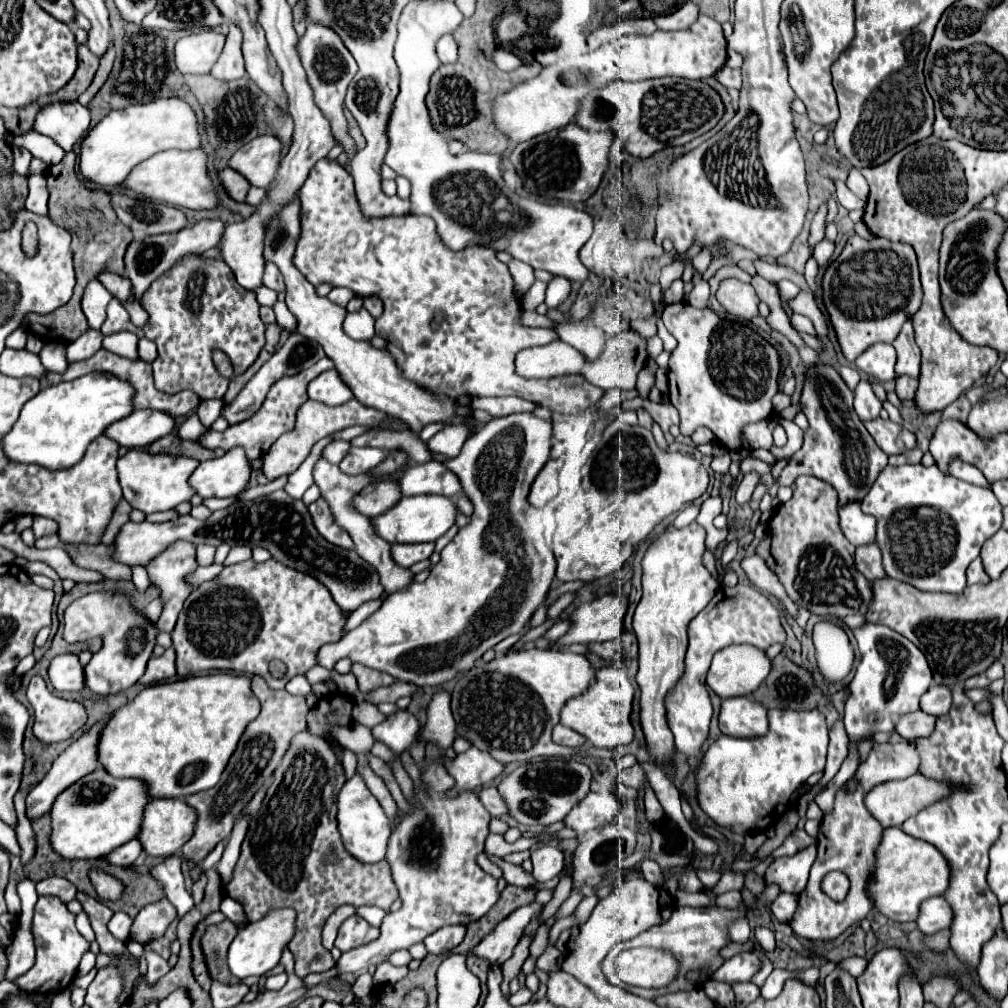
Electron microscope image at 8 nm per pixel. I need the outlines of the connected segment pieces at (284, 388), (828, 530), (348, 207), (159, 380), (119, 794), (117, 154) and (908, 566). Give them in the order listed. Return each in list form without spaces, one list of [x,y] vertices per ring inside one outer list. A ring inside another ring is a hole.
[[[321,358],[315,366],[291,376],[291,378],[281,378],[279,382],[273,384],[273,388],[269,390],[263,406],[259,408],[259,412],[255,416],[251,416],[249,420],[241,422],[241,424],[235,424],[235,426],[229,426],[225,432],[215,432],[211,428],[207,428],[199,438],[197,442],[203,446],[203,448],[209,448],[209,450],[215,450],[215,448],[223,448],[225,452],[229,452],[231,448],[235,446],[241,446],[245,448],[247,452],[247,458],[261,458],[269,448],[271,444],[285,432],[289,432],[295,424],[295,412],[297,408],[307,402],[307,384],[317,378],[321,372],[325,370],[331,370],[333,368],[333,362],[329,358]]]
[[[799,476],[793,484],[793,498],[773,510],[767,536],[755,548],[755,554],[775,572],[787,596],[797,606],[823,618],[865,614],[873,600],[869,580],[855,568],[855,546],[839,528],[837,508],[837,492],[825,480]]]
[[[328,157],[319,160],[301,188],[301,238],[293,264],[313,284],[329,282],[351,288],[357,296],[375,294],[383,300],[383,314],[375,320],[375,334],[387,338],[387,350],[407,380],[427,386],[451,400],[459,396],[517,396],[537,406],[547,406],[561,414],[581,412],[593,406],[603,390],[583,380],[583,376],[555,376],[549,380],[527,380],[515,374],[515,352],[557,340],[555,330],[531,328],[521,324],[521,298],[515,292],[511,274],[497,260],[493,248],[471,246],[459,252],[449,250],[435,230],[429,216],[385,216],[365,218],[355,200],[353,177]]]
[[[185,256],[151,284],[151,288],[143,294],[143,308],[149,314],[149,322],[143,328],[145,338],[153,340],[159,352],[153,362],[155,386],[157,390],[167,394],[193,390],[199,398],[223,398],[229,386],[229,378],[223,378],[217,372],[211,360],[211,352],[215,348],[223,350],[231,358],[235,376],[239,376],[257,360],[261,348],[265,346],[265,324],[259,318],[259,304],[255,300],[255,292],[247,292],[243,286],[239,286],[231,268],[221,258],[207,260],[199,256]]]
[[[103,768],[83,776],[55,798],[51,816],[51,848],[67,860],[99,858],[137,838],[143,808],[149,802],[147,786],[133,778],[113,778]]]
[[[179,98],[153,100],[147,104],[127,106],[123,110],[109,112],[97,126],[93,126],[81,140],[81,152],[77,158],[77,170],[81,178],[99,186],[115,186],[141,160],[163,150],[193,150],[199,148],[201,138],[197,130],[197,118],[191,106]]]
[[[885,466],[869,494],[861,502],[861,510],[877,518],[877,546],[883,554],[883,570],[887,576],[907,582],[923,592],[961,594],[965,590],[965,570],[979,556],[983,542],[1001,528],[1001,504],[991,488],[975,486],[939,472],[937,466]]]

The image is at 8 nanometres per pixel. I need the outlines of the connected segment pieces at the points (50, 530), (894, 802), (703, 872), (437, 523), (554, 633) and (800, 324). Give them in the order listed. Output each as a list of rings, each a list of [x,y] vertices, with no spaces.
[[[35,516],[33,520],[33,532],[35,532],[35,538],[41,538],[41,536],[49,536],[49,534],[57,534],[57,524],[55,520],[51,518],[43,518],[43,516]]]
[[[913,774],[909,778],[903,780],[891,780],[891,782],[883,782],[879,786],[875,786],[869,794],[867,794],[867,810],[871,812],[871,816],[875,816],[875,820],[883,826],[901,826],[907,818],[915,816],[915,812],[921,812],[921,808],[927,808],[929,804],[945,798],[949,794],[949,786],[945,782],[937,782],[937,780],[929,780],[921,774]]]
[[[698,869],[697,876],[699,880],[703,882],[703,886],[705,886],[705,888],[711,888],[713,884],[717,884],[717,882],[719,882],[721,873],[713,869]]]
[[[409,496],[401,498],[393,508],[383,512],[383,516],[375,516],[375,532],[389,544],[417,544],[417,542],[435,542],[455,524],[457,506],[445,496]]]
[[[561,620],[551,630],[547,630],[547,634],[543,638],[545,640],[559,640],[563,634],[567,634],[569,628],[571,628],[571,620]]]
[[[793,314],[793,326],[795,326],[797,330],[801,330],[801,332],[807,332],[807,334],[815,336],[815,328],[813,328],[811,320],[805,318],[803,314]]]

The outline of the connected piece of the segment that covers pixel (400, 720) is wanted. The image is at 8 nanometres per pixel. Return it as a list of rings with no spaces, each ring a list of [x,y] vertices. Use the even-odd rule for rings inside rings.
[[[399,710],[387,716],[387,720],[377,724],[371,732],[373,732],[375,742],[383,742],[395,756],[401,756],[401,752],[411,748],[419,730],[421,726],[417,718],[409,714],[407,710]]]

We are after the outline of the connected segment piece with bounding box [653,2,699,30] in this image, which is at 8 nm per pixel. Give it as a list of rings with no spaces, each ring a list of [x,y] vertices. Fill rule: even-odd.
[[[685,2],[679,10],[665,16],[657,16],[653,20],[659,30],[681,30],[681,28],[689,28],[689,24],[695,22],[697,14],[699,14],[697,6],[693,2]]]

